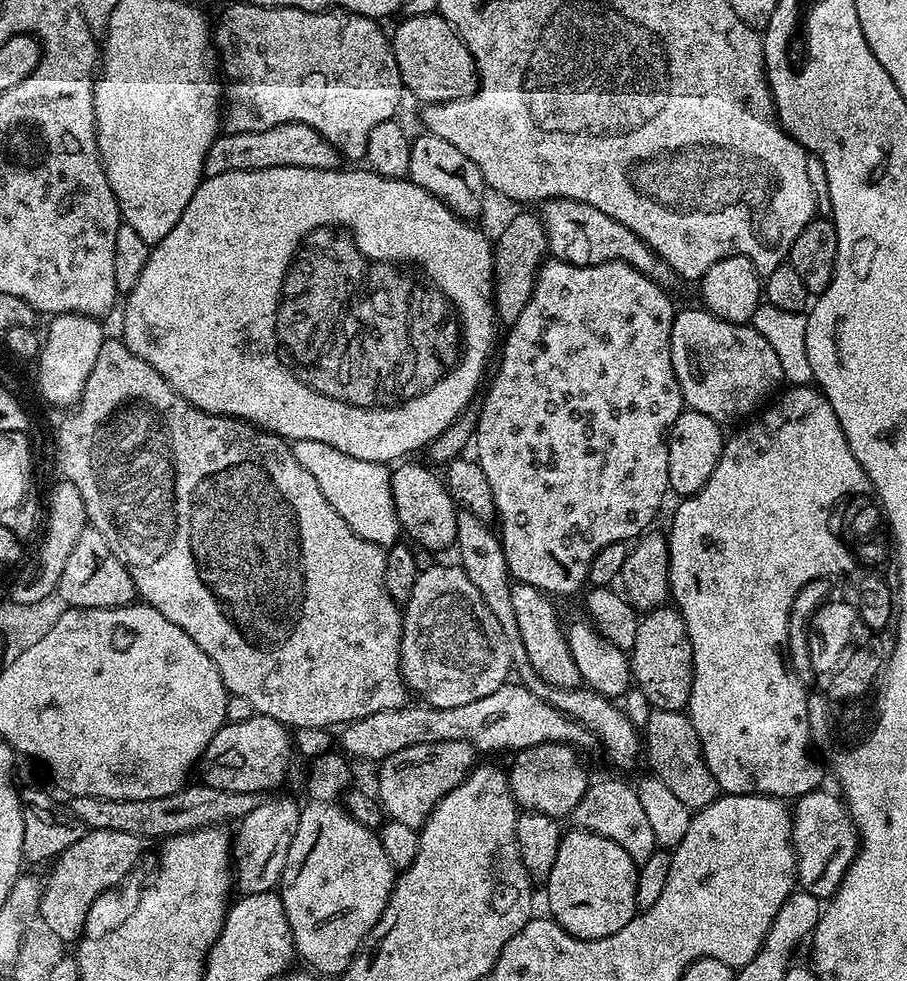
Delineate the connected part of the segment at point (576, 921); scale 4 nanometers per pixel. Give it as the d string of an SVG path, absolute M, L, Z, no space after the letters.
M579 830L565 831L560 838L558 858L554 858L554 870L550 870L546 881L548 887L548 908L551 919L561 924L571 936L580 940L597 940L610 934L618 934L626 922L637 915L636 906L636 873L637 864L632 861L630 854L622 850L610 838L602 838L593 832Z

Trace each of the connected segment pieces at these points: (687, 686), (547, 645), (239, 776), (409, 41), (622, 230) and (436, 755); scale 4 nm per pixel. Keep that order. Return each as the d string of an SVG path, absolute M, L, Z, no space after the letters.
M675 606L650 608L639 617L639 622L638 634L634 634L630 649L635 691L640 691L655 710L684 712L692 689L692 647L680 609Z
M521 584L512 585L515 617L518 618L518 633L522 636L522 643L526 646L530 666L552 688L557 690L571 690L581 683L580 671L570 654L570 646L565 629L560 628L560 620L556 617L556 608L551 604L549 593L540 592L534 586Z
M248 714L245 720L224 723L214 734L202 757L203 783L227 792L268 794L284 780L292 760L292 740L289 729L274 718Z
M439 14L431 16L410 16L401 19L401 24L396 29L391 29L392 53L398 62L398 74L405 89L412 92L424 104L445 104L461 100L467 96L473 96L478 87L476 75L476 63L470 54L470 50L458 38L458 34L446 23Z
M545 200L538 215L544 223L549 253L555 259L563 260L565 264L572 264L576 268L588 268L592 264L620 260L665 290L671 289L672 283L677 283L676 271L666 266L660 255L650 246L646 246L646 242L642 242L642 238L638 238L634 230L622 226L622 222L614 222L614 218L610 218L610 214L602 214L602 210L586 206L586 202Z
M461 740L430 742L422 746L410 746L406 750L398 750L398 754L390 754L386 759L379 761L380 773L376 776L376 788L374 787L381 809L386 813L387 819L403 822L406 826L417 830L423 828L434 806L438 806L442 797L450 794L450 790L454 790L464 781L464 777L477 763L476 759L478 760L476 749L470 746L470 742Z

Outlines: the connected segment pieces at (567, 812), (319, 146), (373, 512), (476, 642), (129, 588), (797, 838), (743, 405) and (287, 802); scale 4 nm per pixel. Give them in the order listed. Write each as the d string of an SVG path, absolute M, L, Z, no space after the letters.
M539 744L523 748L511 757L512 768L507 769L512 797L525 812L537 812L557 818L571 817L574 806L582 802L590 783L590 775L579 760L577 749L571 744Z
M283 124L270 130L250 134L224 132L210 146L204 163L205 177L238 170L266 170L267 168L313 168L314 170L337 170L341 167L340 152L305 124Z
M298 440L292 444L292 453L306 471L318 482L318 490L346 518L346 526L354 530L366 542L374 542L381 546L391 546L401 539L402 529L398 522L398 514L394 510L392 494L392 473L389 465L378 462L362 462L362 458L350 458L342 454L342 450L334 450L334 446L326 446L326 442L310 442Z
M442 564L420 572L413 593L402 610L403 634L400 635L400 670L405 684L420 694L429 707L452 709L492 694L507 683L511 675L508 640L496 617L488 609L480 591L468 580L459 566L444 568Z
M89 526L82 530L62 570L58 596L70 608L121 608L124 604L133 603L138 593L130 574L124 569L124 563L117 558L114 550L110 550L106 538L102 538L97 528Z
M817 790L807 792L805 796L799 797L795 801L792 813L792 848L796 851L796 875L798 884L803 891L814 894L821 902L831 900L832 896L840 888L840 883L844 880L844 875L848 872L848 867L852 865L858 851L858 837L856 834L856 824L852 816L848 813L848 806L835 791L824 792Z
M700 306L677 311L672 323L670 358L684 389L685 405L717 422L755 413L784 380L778 354L774 354L770 342L756 328L732 324Z
M275 796L261 799L260 804L239 821L240 833L234 836L234 884L246 896L270 892L279 885L286 854L290 854L290 842L294 842L294 834L298 834L301 805L296 805L288 796Z

